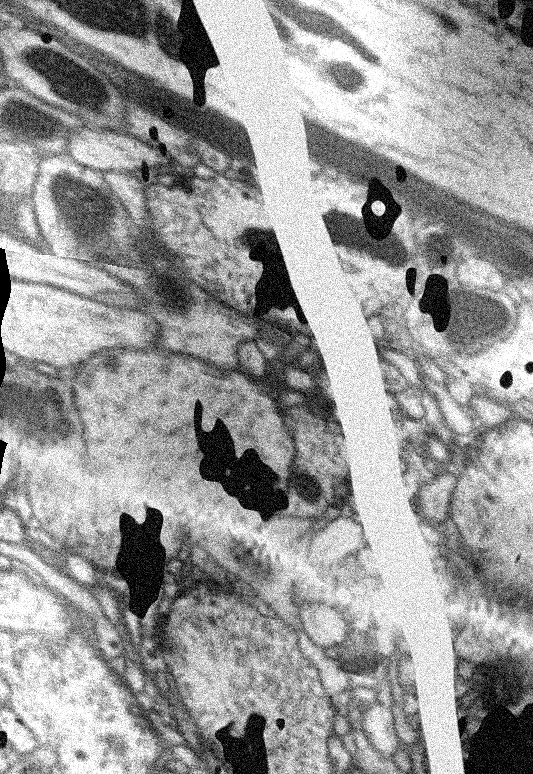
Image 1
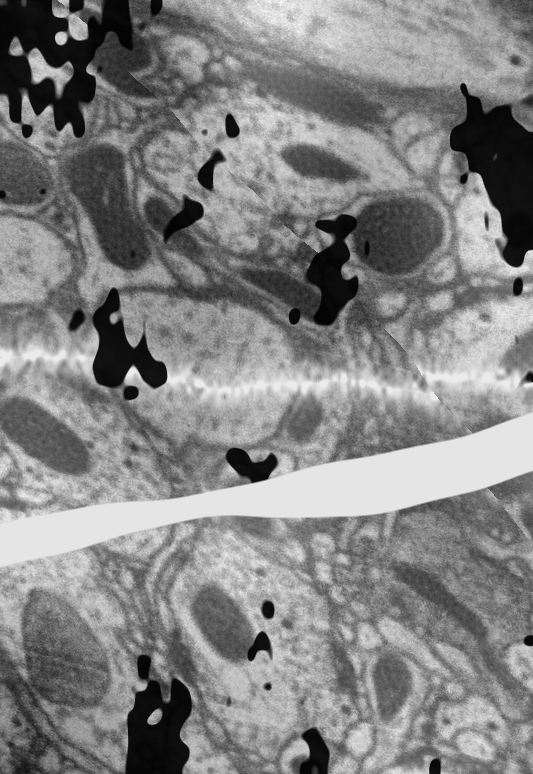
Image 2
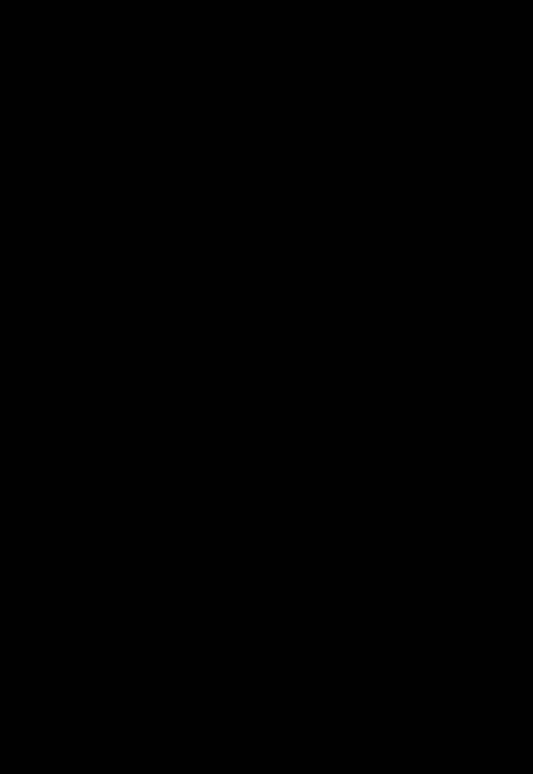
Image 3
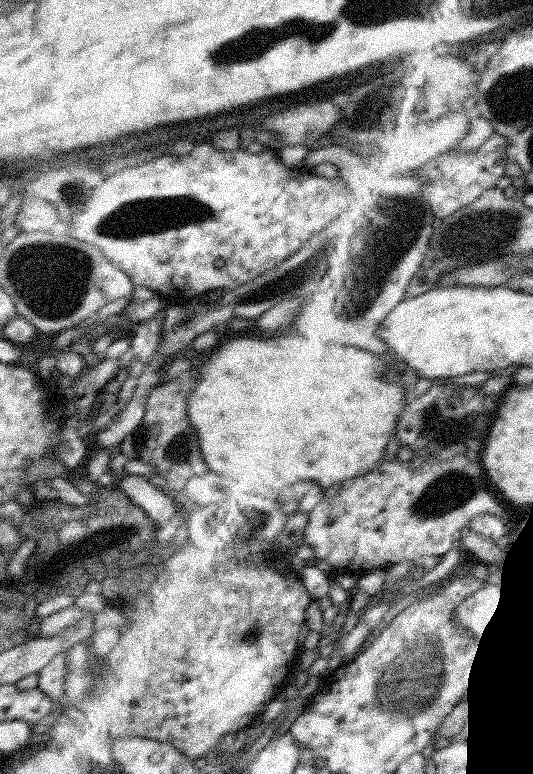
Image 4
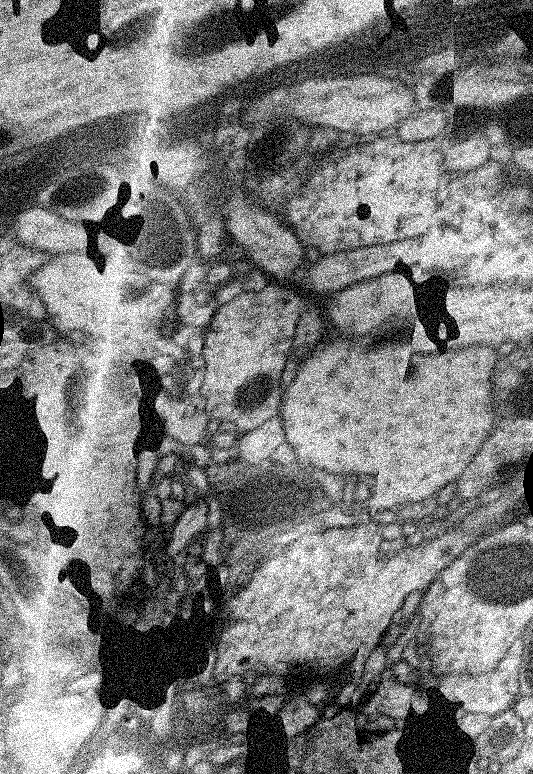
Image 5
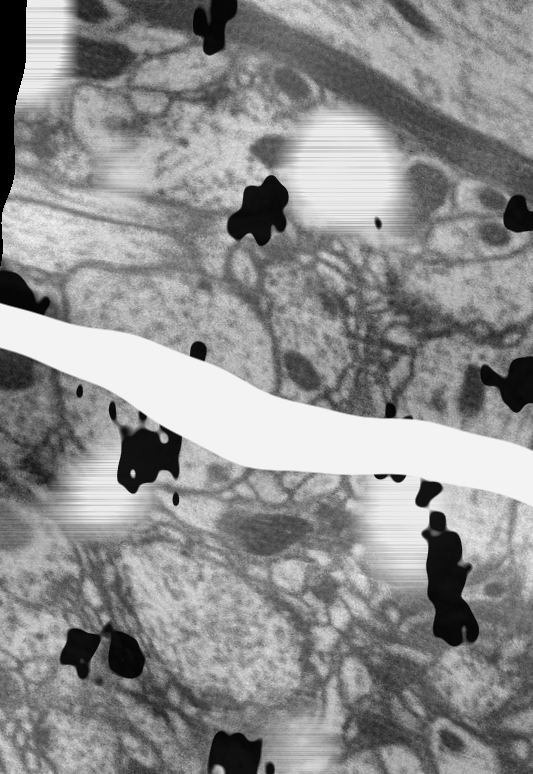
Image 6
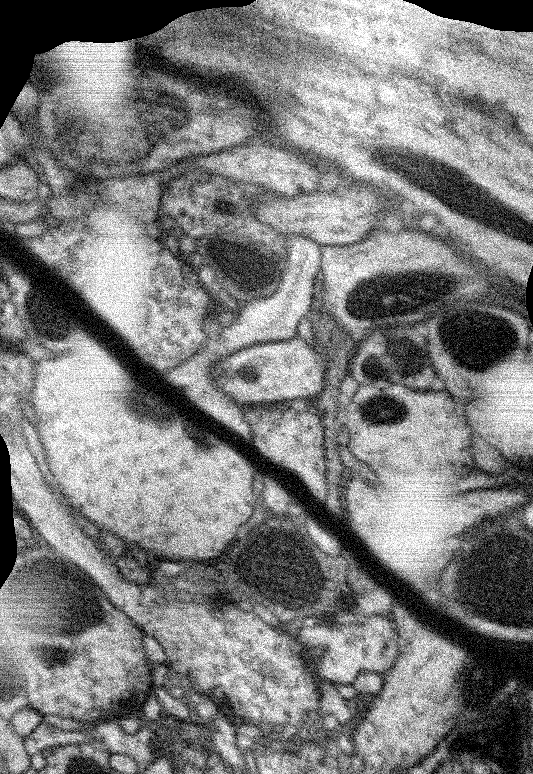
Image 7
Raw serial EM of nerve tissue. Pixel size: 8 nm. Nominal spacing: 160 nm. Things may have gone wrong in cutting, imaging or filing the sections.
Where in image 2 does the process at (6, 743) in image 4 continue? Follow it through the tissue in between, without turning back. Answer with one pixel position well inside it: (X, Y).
(473, 745)

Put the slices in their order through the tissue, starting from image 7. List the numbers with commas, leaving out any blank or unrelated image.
7, 5, 6, 1, 4, 2

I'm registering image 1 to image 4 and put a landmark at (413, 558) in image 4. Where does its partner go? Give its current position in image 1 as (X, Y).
(71, 557)

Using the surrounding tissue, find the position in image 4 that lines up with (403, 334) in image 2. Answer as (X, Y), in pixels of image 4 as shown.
(45, 383)

